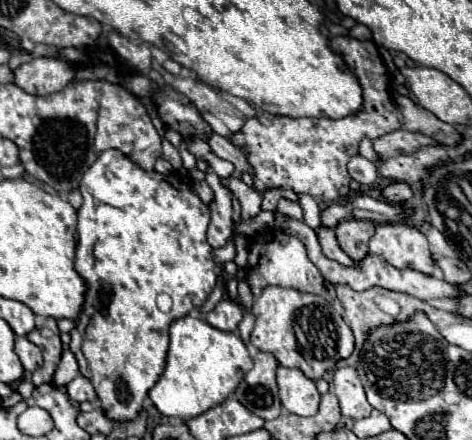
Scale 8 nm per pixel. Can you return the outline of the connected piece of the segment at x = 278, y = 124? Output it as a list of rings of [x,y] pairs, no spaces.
[[[333,37],[331,47],[343,55],[347,67],[357,75],[363,87],[361,111],[335,121],[329,117],[271,117],[273,125],[269,127],[259,123],[259,119],[247,119],[243,129],[235,133],[233,143],[247,149],[247,159],[255,169],[253,181],[257,189],[293,189],[295,193],[307,193],[315,199],[337,201],[349,193],[351,177],[347,173],[347,161],[357,155],[361,139],[375,139],[401,127],[401,113],[389,89],[389,73],[375,43],[353,37]]]

